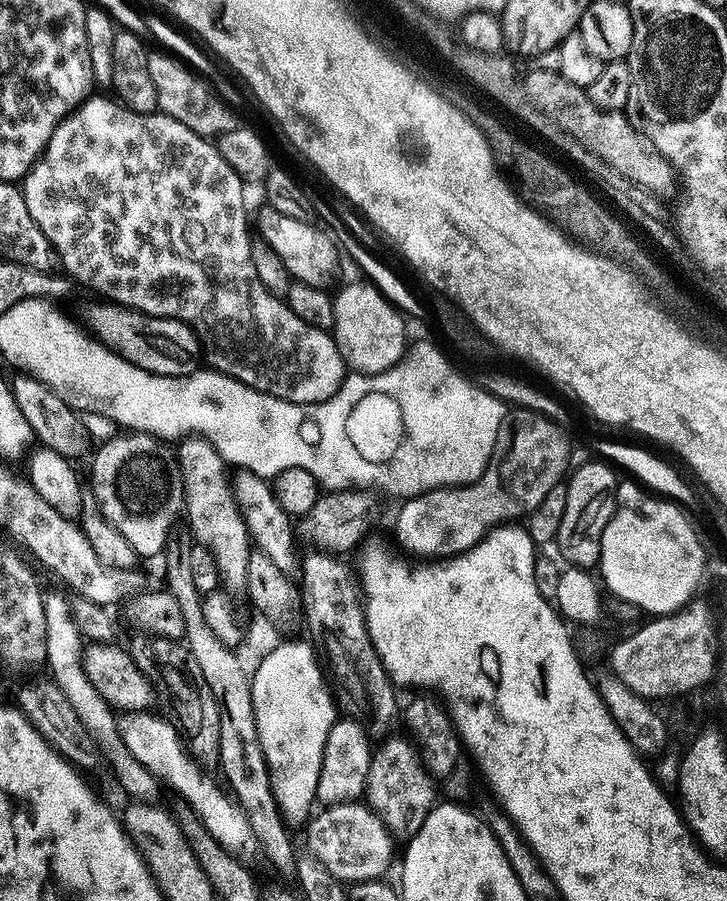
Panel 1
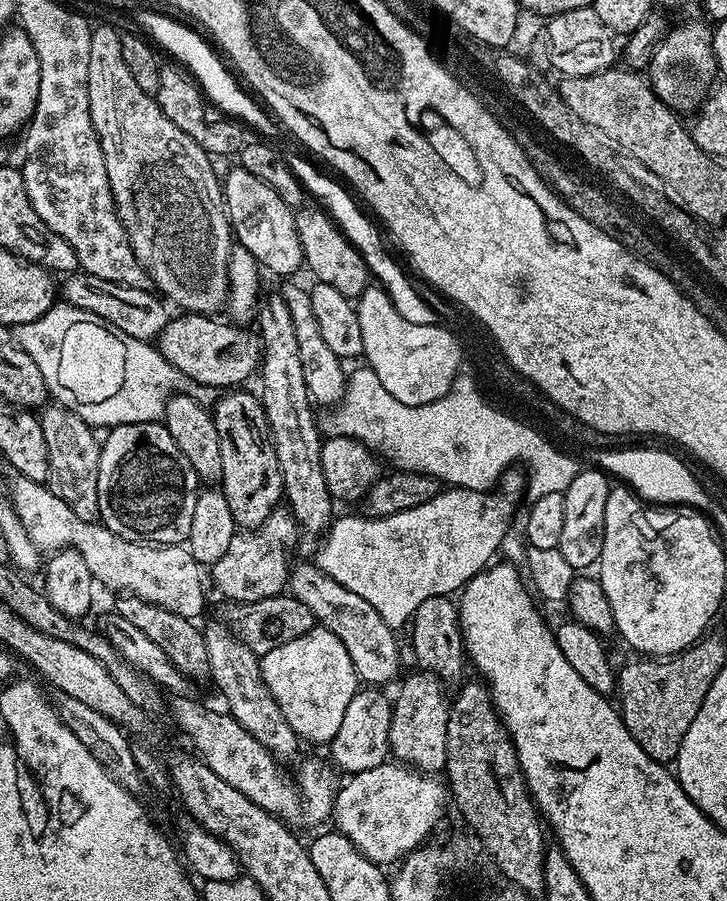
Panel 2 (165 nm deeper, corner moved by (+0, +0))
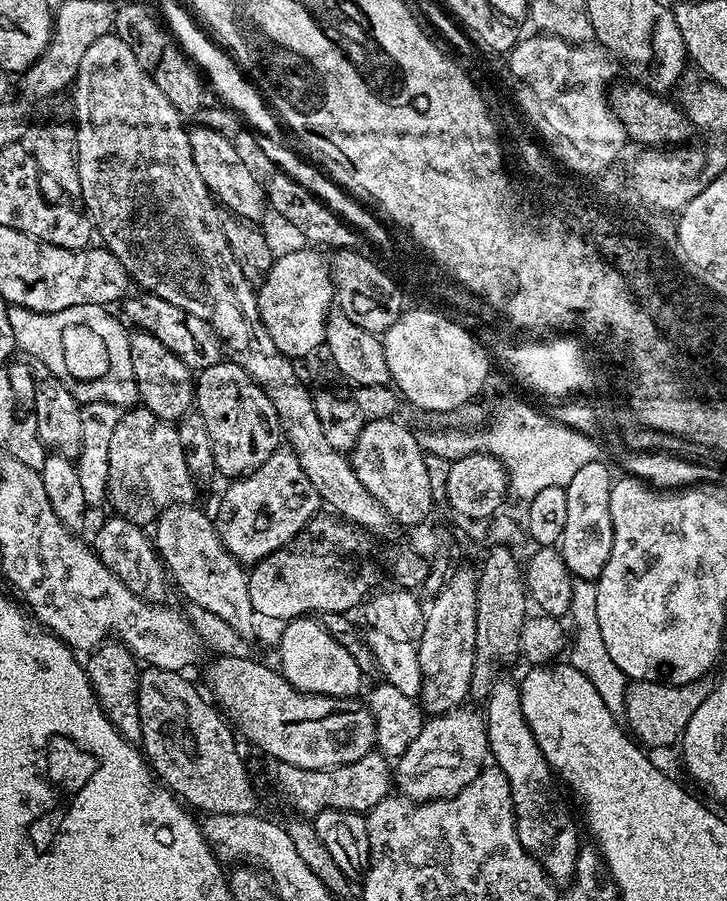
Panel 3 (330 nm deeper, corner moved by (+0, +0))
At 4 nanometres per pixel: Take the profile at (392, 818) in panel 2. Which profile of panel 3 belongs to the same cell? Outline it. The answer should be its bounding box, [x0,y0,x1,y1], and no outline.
[394,706,490,802]

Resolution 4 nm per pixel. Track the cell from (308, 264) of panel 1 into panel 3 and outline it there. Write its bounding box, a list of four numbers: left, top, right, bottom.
[188,126,266,222]

